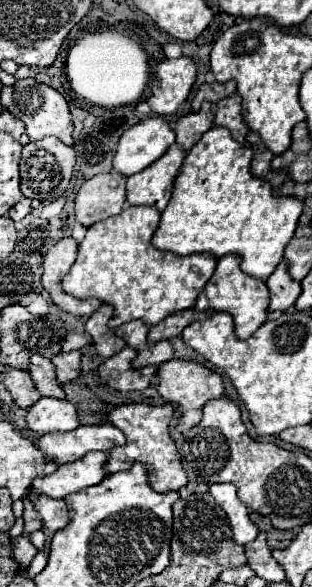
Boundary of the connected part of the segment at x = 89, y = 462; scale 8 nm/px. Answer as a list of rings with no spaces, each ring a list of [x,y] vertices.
[[[105,451],[87,453],[85,457],[81,457],[73,463],[59,465],[57,471],[47,477],[37,477],[31,487],[53,499],[63,499],[69,493],[77,493],[85,487],[97,485],[107,475],[103,471],[105,461],[107,461]]]

